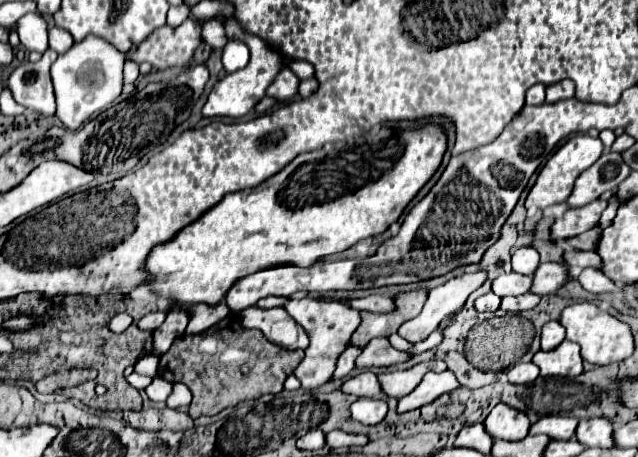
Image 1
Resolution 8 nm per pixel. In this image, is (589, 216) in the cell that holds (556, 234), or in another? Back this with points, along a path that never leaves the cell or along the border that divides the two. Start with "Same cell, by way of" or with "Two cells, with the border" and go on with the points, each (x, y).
Same cell, by way of (576, 230)

